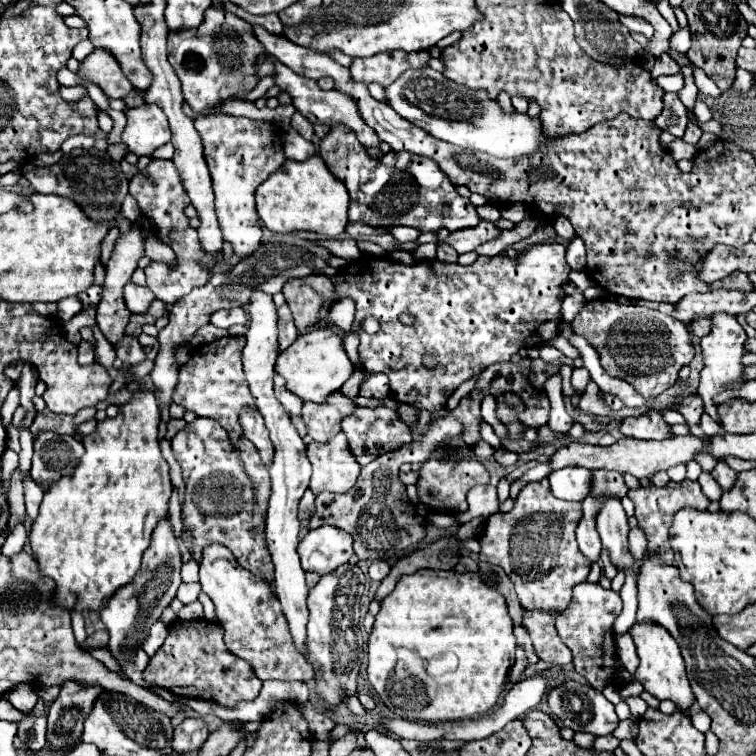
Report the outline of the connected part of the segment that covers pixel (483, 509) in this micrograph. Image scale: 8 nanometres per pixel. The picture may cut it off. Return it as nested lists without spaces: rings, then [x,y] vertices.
[[[475,486],[467,494],[469,502],[469,514],[473,518],[477,516],[491,516],[499,512],[499,498],[497,498],[497,488],[495,486]]]

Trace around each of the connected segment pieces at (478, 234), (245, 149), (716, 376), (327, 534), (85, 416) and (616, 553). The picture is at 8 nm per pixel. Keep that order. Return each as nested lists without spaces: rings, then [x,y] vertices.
[[[481,220],[481,224],[475,226],[475,228],[451,232],[445,242],[449,246],[453,246],[457,250],[457,254],[465,254],[465,252],[473,252],[479,244],[483,244],[487,240],[493,240],[499,234],[501,234],[501,230],[493,222]]]
[[[199,116],[195,128],[203,138],[205,158],[213,178],[215,190],[215,212],[223,238],[233,246],[233,252],[245,260],[259,250],[263,242],[263,230],[257,224],[259,216],[255,210],[255,190],[285,162],[281,132],[275,124],[263,120],[235,118],[235,116]]]
[[[717,312],[711,316],[711,332],[707,336],[701,338],[699,346],[703,350],[703,362],[705,362],[705,368],[701,372],[701,384],[699,384],[699,394],[703,396],[705,400],[705,412],[715,420],[719,422],[719,416],[717,416],[717,406],[713,404],[713,398],[717,394],[721,394],[725,390],[725,386],[733,386],[731,390],[739,390],[743,386],[741,382],[741,372],[743,372],[743,364],[741,364],[741,356],[745,352],[745,340],[747,340],[747,334],[743,330],[743,326],[737,322],[735,316],[731,314],[723,314],[723,312]]]
[[[335,526],[309,530],[299,542],[297,552],[301,556],[303,570],[317,572],[321,576],[337,570],[337,566],[347,564],[355,556],[351,534]]]
[[[85,408],[81,410],[79,414],[67,418],[67,416],[61,416],[61,414],[51,414],[49,410],[43,410],[35,416],[33,424],[31,424],[31,432],[33,436],[37,438],[41,432],[55,432],[59,436],[73,436],[75,434],[75,428],[87,420],[91,420],[95,416],[95,408]]]
[[[609,498],[603,504],[603,508],[599,510],[597,532],[601,536],[603,548],[607,548],[611,552],[611,560],[621,566],[621,570],[617,572],[617,576],[611,582],[611,588],[615,592],[619,592],[623,586],[623,580],[625,580],[625,570],[629,570],[633,564],[633,556],[627,550],[627,534],[629,534],[627,516],[625,516],[625,510],[623,510],[619,498]]]

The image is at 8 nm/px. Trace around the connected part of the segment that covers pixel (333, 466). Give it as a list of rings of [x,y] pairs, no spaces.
[[[339,432],[327,444],[311,442],[307,446],[307,458],[313,466],[309,490],[315,496],[325,490],[345,494],[355,486],[357,476],[361,474],[361,466],[351,454],[347,436],[343,432]]]

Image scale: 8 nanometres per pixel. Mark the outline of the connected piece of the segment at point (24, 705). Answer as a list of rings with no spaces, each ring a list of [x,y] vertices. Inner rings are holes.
[[[19,686],[19,688],[11,690],[11,692],[7,692],[7,700],[9,700],[21,714],[29,716],[29,714],[33,712],[39,696],[37,696],[37,692],[35,692],[31,686]]]

